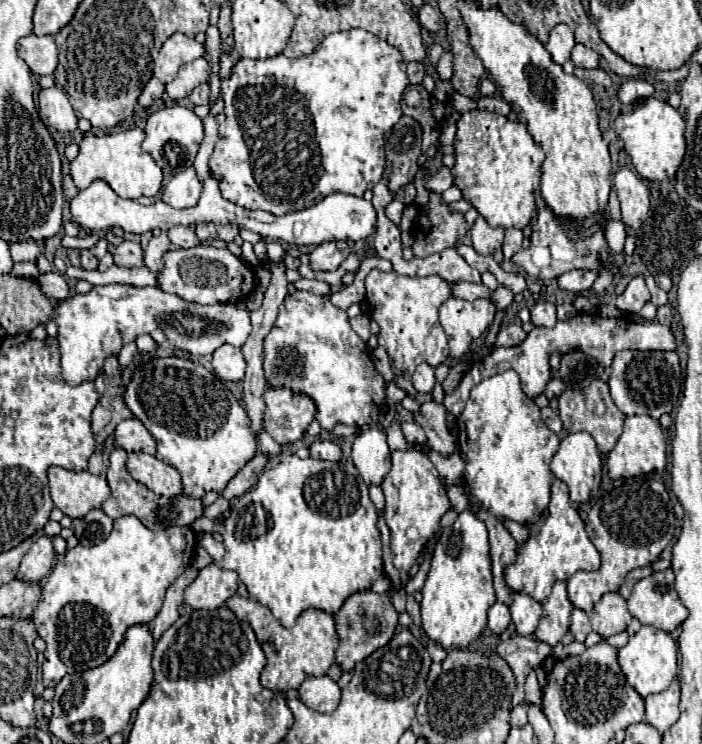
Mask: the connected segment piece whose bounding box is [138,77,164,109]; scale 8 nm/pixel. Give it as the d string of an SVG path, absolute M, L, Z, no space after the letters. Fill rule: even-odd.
M152 77L150 81L148 81L148 85L142 89L142 95L140 95L140 99L138 99L138 105L140 107L150 107L156 99L160 99L162 97L162 93L164 93L164 85L156 79L156 77Z

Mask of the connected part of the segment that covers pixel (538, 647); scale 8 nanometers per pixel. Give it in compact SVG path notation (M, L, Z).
M514 635L514 637L502 639L500 645L496 647L496 653L514 671L517 683L516 691L512 695L512 706L514 708L518 703L522 703L525 700L524 679L528 677L528 673L532 669L542 665L542 661L552 655L552 647L546 645L546 643L540 643L534 637Z

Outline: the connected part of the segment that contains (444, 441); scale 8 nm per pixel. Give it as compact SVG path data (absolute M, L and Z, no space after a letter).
M426 401L413 417L426 431L428 447L436 449L442 455L452 455L456 451L456 439L446 427L446 409L442 405Z

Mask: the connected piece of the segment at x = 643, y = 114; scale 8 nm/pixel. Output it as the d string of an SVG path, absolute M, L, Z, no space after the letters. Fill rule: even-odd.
M648 97L628 107L614 121L614 131L624 145L624 151L630 155L632 165L642 177L652 181L664 181L676 175L676 169L680 167L684 151L686 151L684 129L686 125L682 115L674 107L670 107L666 101L660 101L656 97Z

